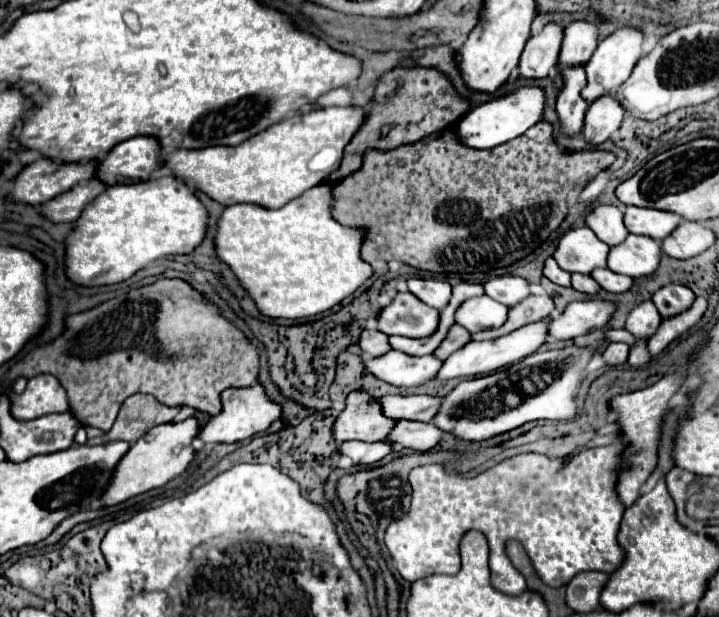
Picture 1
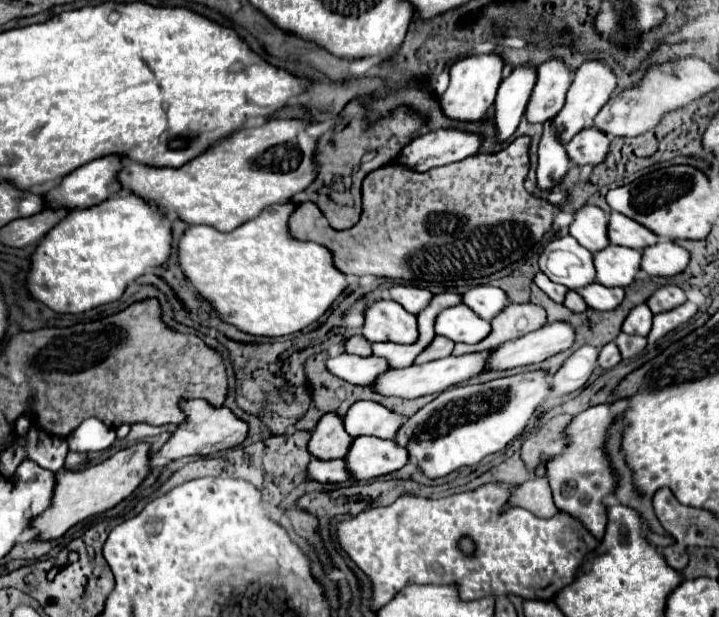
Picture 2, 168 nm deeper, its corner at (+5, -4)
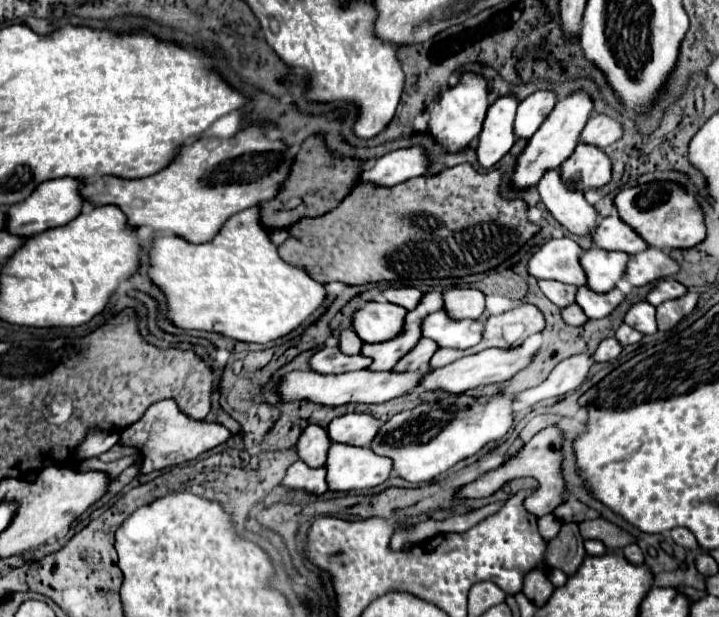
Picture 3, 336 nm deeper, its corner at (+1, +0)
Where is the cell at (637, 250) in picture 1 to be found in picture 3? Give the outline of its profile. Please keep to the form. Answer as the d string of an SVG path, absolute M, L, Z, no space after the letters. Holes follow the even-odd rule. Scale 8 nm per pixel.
M597 248L585 250L579 262L587 276L587 288L597 294L605 294L613 290L621 280L621 274L625 272L627 260L629 260L627 254L617 254Z

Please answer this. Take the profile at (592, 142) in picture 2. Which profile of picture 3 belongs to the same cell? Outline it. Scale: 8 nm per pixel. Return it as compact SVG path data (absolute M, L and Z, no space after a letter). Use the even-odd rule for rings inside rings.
M577 144L569 160L561 164L561 178L573 190L595 190L611 182L611 162L603 150Z

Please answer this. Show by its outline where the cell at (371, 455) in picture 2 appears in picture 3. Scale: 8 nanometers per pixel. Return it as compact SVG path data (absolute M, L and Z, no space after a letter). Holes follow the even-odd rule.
M331 444L327 450L327 490L357 492L385 482L391 474L389 458L373 454L369 448Z

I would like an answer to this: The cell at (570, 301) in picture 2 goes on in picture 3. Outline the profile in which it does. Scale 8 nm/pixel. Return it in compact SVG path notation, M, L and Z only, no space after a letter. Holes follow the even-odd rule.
M571 304L571 306L563 308L563 310L561 310L561 318L563 318L563 322L565 322L567 326L583 326L583 324L587 322L585 314L581 314L581 310L579 310L577 304Z

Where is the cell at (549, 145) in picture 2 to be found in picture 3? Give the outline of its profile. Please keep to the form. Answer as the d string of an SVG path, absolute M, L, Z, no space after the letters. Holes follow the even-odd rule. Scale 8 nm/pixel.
M559 170L545 172L545 178L541 178L537 190L553 218L563 224L571 234L585 236L593 232L597 210L585 200L581 192L569 190L569 186L561 182Z

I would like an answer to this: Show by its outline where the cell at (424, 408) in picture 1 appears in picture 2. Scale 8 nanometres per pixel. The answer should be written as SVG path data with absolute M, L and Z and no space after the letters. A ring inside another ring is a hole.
M361 400L355 402L345 414L345 430L353 436L379 436L395 438L407 416L387 410L383 404Z

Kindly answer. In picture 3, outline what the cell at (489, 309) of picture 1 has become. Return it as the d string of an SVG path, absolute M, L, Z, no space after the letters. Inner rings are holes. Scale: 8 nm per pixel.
M443 310L429 314L421 322L421 336L433 340L439 348L471 348L481 340L481 330L481 320L453 322L451 318L445 318Z

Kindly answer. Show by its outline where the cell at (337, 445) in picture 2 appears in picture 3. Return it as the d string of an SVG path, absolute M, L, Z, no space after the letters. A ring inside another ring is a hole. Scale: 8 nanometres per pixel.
M307 426L295 444L299 460L305 462L309 468L321 468L325 464L325 454L329 446L331 442L325 434L325 428L319 426Z

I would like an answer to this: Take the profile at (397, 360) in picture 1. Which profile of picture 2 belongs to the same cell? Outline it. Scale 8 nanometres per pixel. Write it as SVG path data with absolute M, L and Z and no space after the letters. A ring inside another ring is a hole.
M345 352L335 358L329 358L327 368L335 376L339 376L351 384L373 386L373 382L377 382L377 378L389 370L389 364L385 358L379 358L379 356L363 358L363 356Z

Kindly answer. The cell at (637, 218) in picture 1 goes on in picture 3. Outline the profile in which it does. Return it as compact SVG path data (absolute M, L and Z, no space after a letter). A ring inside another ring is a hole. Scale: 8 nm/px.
M617 216L603 218L597 224L593 230L593 244L603 250L627 252L629 256L647 248L645 242L641 242L641 238L637 238L637 234L633 234L633 230L629 230L629 226L625 226Z

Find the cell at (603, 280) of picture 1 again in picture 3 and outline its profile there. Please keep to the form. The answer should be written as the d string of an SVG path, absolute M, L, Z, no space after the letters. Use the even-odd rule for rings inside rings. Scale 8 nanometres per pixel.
M581 286L579 292L577 292L575 302L581 306L581 310L585 312L587 318L599 320L599 318L609 316L623 298L625 296L623 296L623 292L619 288L613 288L611 292L605 292L605 294L593 294L589 288Z

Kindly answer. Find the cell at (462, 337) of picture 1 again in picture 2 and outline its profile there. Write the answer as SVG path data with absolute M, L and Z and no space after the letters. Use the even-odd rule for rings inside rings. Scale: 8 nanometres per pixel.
M435 336L435 340L419 354L415 364L425 364L425 362L431 362L431 360L445 358L445 356L449 356L453 352L453 346L455 346L453 340L449 340L445 336Z

